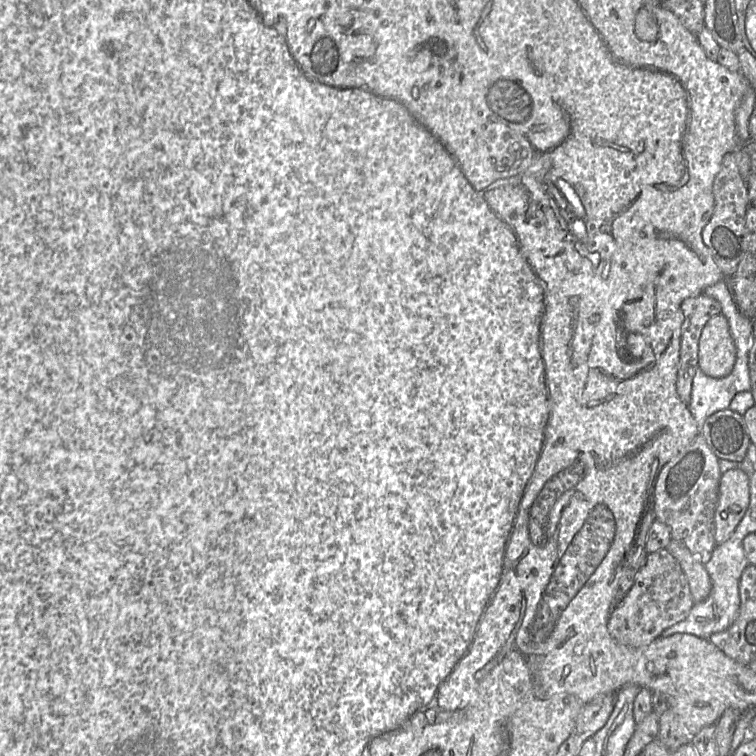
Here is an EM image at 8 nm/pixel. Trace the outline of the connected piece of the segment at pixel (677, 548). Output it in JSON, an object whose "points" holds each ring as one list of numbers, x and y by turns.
{"points":[[671,539,666,549,676,558,685,573,694,603,704,601,712,588,711,579,704,564,678,540]]}

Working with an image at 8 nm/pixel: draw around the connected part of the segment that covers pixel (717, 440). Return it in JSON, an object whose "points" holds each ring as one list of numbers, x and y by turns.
{"points":[[725,409,710,415,700,429,707,445,719,458,741,463,750,438,743,415]]}

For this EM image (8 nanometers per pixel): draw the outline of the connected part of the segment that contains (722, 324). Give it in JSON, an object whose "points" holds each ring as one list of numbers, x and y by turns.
{"points":[[723,314,704,326,698,344,698,368,712,378,728,376,736,362,736,347]]}

